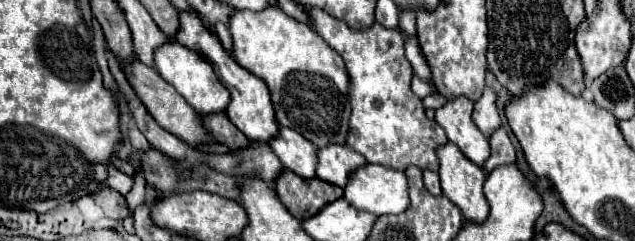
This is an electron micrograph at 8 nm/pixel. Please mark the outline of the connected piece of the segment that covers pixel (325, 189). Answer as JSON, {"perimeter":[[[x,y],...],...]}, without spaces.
{"perimeter":[[[283,170],[275,180],[275,190],[279,200],[295,218],[305,218],[305,214],[313,214],[325,206],[325,202],[333,198],[341,198],[343,188],[329,184],[319,178],[301,178],[291,170]]]}

